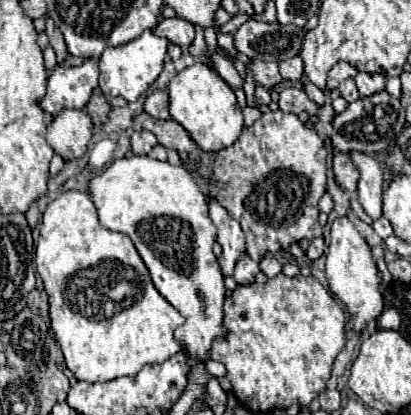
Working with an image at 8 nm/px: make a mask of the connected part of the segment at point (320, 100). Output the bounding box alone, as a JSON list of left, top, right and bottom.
[301,75,329,105]

